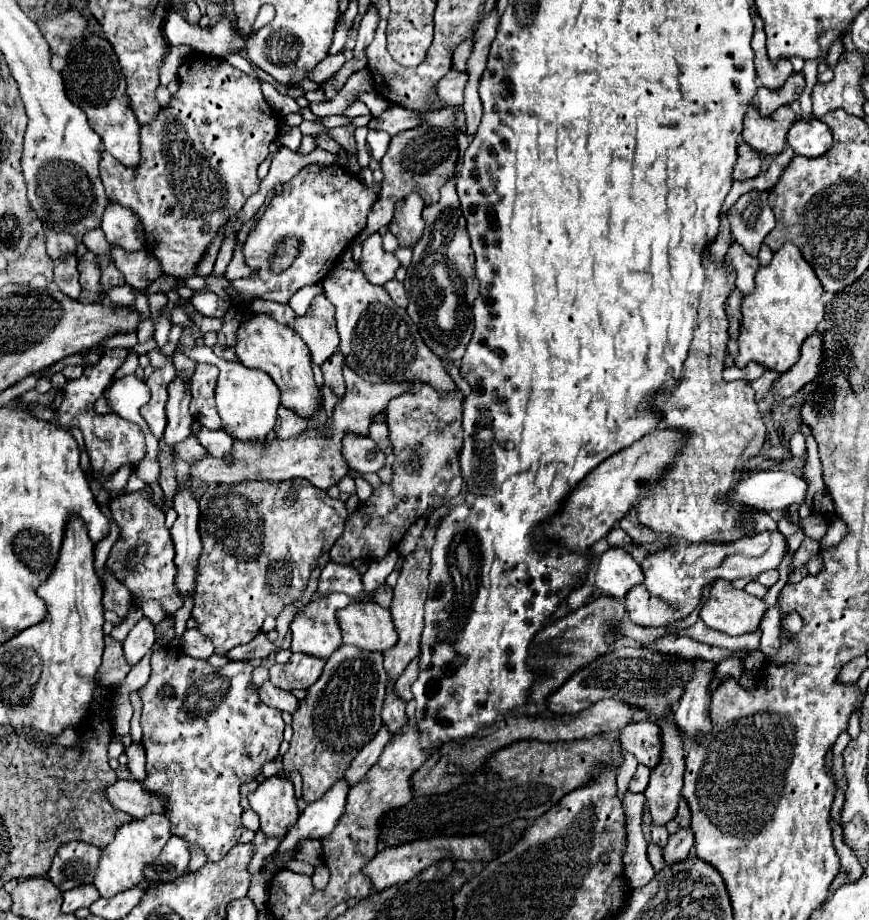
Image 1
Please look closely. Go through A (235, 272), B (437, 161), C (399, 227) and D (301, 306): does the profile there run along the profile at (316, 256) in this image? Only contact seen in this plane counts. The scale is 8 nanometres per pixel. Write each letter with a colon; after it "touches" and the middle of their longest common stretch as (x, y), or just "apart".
A: touches (247, 266)
B: touches (366, 217)
C: apart
D: touches (302, 288)

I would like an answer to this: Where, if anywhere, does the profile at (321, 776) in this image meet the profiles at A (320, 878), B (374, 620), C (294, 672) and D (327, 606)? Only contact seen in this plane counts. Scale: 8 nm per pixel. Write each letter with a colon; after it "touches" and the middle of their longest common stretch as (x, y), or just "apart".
A: apart
B: touches (362, 648)
C: touches (319, 676)
D: touches (333, 652)

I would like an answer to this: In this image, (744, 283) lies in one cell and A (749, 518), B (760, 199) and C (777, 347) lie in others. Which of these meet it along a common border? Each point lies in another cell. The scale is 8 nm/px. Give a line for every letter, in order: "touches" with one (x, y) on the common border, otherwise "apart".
A: touches (732, 272)
B: touches (744, 249)
C: touches (754, 282)

